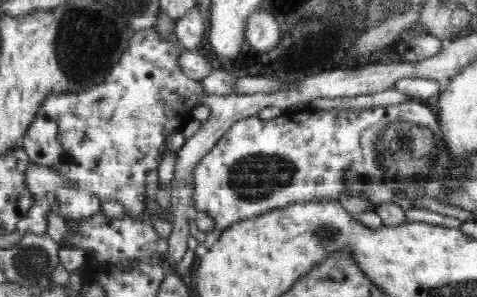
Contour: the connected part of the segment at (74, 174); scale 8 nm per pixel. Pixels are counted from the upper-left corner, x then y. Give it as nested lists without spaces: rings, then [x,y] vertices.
[[[153,26],[139,29],[132,35],[127,50],[117,60],[110,76],[104,79],[104,84],[88,88],[86,92],[48,96],[23,138],[23,150],[30,162],[52,167],[68,187],[89,190],[100,202],[115,200],[122,203],[132,220],[151,222],[151,215],[144,210],[144,174],[156,170],[162,156],[168,154],[168,150],[164,150],[164,140],[190,122],[192,110],[198,106],[198,96],[204,88],[200,82],[188,79],[180,68],[179,56],[184,49],[178,48],[176,39],[172,36],[172,40],[160,40]]]

